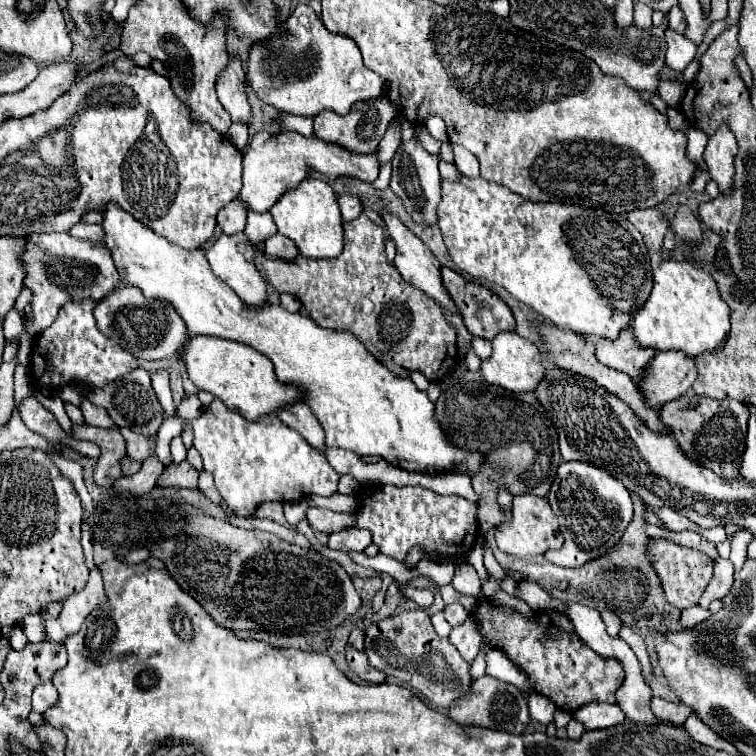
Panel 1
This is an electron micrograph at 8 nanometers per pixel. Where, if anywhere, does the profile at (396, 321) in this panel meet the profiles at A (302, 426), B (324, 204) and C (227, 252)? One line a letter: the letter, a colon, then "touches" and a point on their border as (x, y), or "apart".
A: apart
B: touches (330, 257)
C: touches (257, 268)

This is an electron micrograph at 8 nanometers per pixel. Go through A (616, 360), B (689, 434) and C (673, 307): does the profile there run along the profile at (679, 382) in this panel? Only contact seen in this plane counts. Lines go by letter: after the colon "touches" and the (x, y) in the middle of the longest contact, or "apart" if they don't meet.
A: touches (645, 366)
B: touches (675, 398)
C: touches (676, 350)

